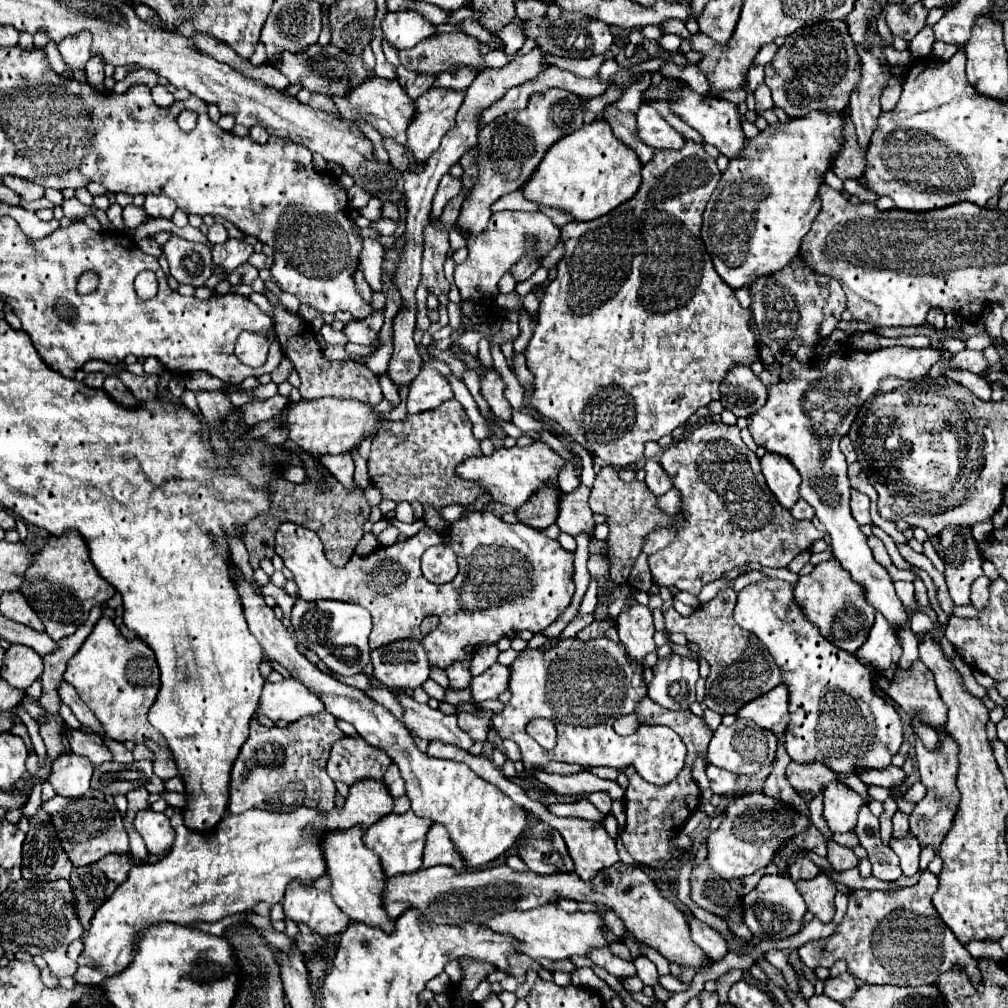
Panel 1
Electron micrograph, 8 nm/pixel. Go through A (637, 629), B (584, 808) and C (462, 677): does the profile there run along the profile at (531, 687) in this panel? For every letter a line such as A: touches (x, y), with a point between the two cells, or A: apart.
A: touches (626, 655)
B: apart
C: apart

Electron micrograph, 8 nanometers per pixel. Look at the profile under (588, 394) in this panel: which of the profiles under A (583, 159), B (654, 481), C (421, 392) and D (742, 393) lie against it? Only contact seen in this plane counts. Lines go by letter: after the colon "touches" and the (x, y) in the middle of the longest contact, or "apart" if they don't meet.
A: touches (618, 204)
B: touches (644, 448)
C: apart
D: touches (728, 374)

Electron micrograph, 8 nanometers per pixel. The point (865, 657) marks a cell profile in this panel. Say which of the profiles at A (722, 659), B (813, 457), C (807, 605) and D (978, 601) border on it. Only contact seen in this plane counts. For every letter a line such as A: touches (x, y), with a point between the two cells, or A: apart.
A: apart
B: touches (894, 635)
C: touches (868, 634)
D: apart

